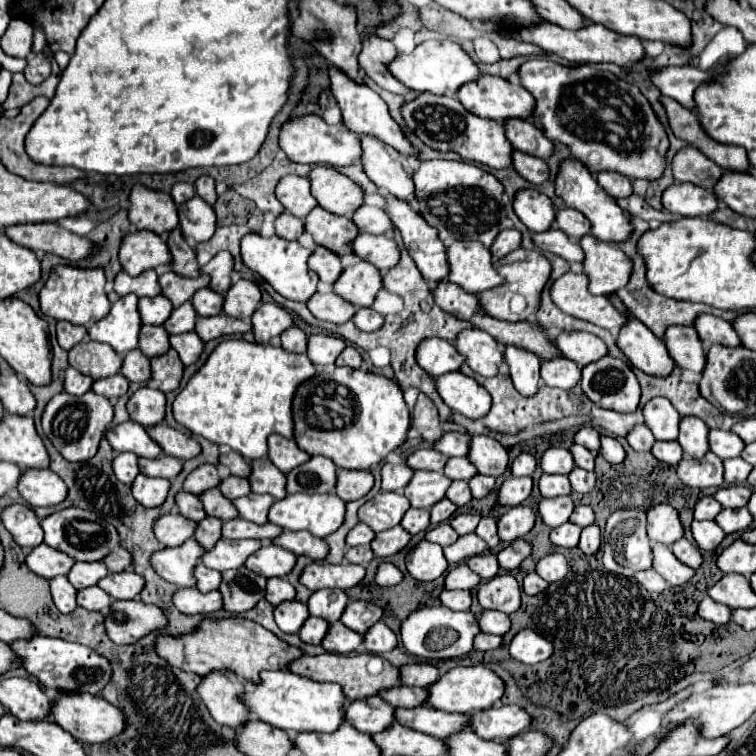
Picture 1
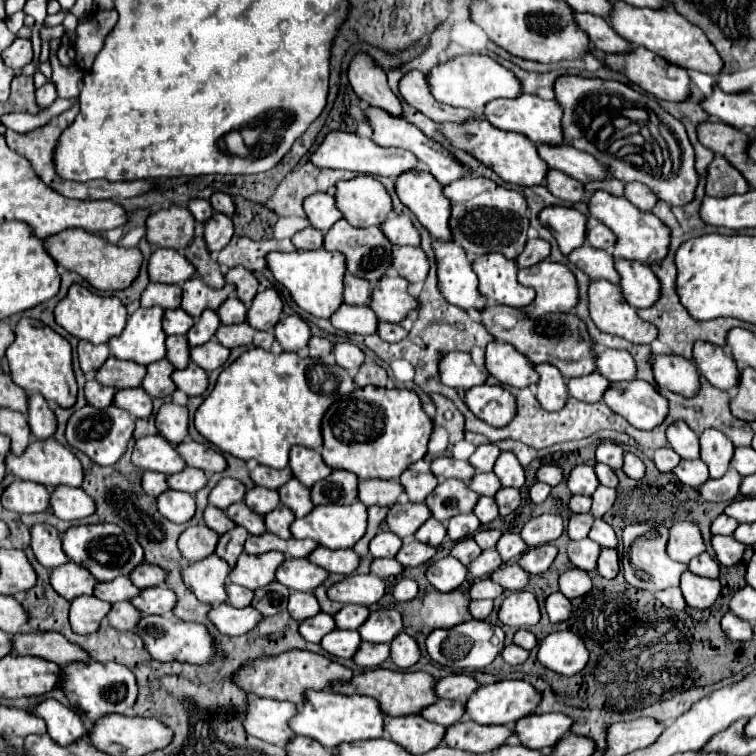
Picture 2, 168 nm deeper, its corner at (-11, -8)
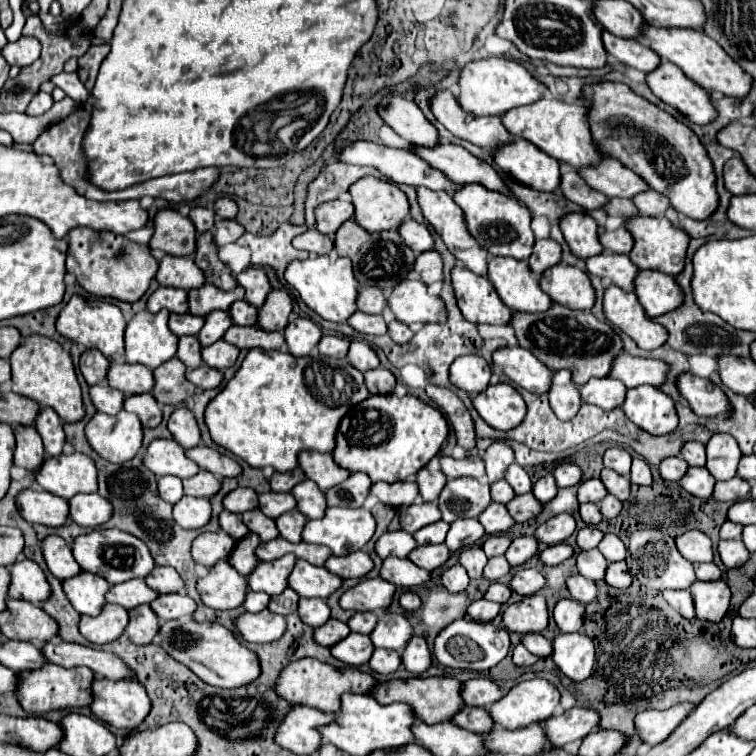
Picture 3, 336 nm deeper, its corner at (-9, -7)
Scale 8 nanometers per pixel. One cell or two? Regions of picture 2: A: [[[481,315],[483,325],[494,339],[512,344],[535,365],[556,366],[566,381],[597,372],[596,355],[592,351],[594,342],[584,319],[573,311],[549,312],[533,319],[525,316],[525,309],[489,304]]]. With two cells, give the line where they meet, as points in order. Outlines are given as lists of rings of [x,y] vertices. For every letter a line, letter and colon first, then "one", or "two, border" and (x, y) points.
A: one

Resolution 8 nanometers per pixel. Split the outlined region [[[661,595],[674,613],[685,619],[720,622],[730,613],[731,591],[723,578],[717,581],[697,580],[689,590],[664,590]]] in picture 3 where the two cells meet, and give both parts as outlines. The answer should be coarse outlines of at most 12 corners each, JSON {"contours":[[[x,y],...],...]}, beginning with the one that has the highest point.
{"contours":[[[723,578],[690,585],[695,618],[720,622],[730,613]],[[664,590],[661,595],[676,615],[695,618],[689,590]]]}

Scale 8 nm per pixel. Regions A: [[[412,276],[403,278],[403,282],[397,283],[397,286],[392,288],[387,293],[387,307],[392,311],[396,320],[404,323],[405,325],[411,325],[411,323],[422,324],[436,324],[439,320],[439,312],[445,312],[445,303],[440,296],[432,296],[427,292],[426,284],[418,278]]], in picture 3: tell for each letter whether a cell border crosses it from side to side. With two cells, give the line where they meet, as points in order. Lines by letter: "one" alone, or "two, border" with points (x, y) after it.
A: one

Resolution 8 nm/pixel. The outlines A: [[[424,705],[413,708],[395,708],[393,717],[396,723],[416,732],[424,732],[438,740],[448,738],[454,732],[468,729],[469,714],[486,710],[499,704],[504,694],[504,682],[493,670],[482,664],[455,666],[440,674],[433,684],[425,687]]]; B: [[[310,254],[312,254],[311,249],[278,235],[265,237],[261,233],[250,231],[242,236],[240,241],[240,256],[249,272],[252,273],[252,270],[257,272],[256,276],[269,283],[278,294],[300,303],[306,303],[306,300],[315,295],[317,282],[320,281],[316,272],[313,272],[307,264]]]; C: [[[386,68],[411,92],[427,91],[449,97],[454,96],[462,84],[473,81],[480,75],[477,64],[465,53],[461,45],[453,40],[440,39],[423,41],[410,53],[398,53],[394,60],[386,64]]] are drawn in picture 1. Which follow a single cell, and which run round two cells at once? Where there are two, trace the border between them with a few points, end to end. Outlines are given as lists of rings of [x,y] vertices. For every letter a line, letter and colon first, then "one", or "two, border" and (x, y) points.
A: two, border (423, 705), (445, 711), (467, 715)
B: one
C: one

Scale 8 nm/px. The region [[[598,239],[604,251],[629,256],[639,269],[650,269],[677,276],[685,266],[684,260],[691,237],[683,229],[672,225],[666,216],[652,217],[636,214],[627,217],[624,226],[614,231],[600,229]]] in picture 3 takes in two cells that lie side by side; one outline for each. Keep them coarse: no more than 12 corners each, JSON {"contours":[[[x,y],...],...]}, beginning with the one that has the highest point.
{"contours":[[[666,216],[624,221],[639,269],[677,276],[691,237]],[[626,228],[600,229],[603,250],[629,256],[633,239]]]}

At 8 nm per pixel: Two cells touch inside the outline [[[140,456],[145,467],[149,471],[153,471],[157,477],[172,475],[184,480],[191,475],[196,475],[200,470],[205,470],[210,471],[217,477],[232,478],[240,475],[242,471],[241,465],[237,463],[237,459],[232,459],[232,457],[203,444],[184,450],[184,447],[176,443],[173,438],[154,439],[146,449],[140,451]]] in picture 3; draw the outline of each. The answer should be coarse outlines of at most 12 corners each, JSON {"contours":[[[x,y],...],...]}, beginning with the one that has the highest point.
{"contours":[[[173,438],[154,439],[140,451],[157,477],[184,480],[201,470]],[[203,444],[185,455],[201,470],[232,478],[242,471],[237,459]]]}

